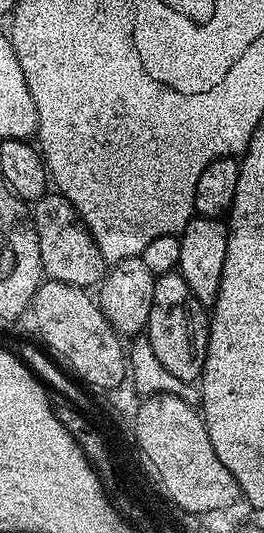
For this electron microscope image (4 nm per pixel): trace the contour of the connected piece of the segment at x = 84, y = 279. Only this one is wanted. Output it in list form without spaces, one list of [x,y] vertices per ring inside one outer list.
[[[52,191],[35,202],[32,214],[38,231],[43,274],[49,280],[74,287],[90,289],[97,286],[106,273],[106,262],[73,205],[59,192]]]

